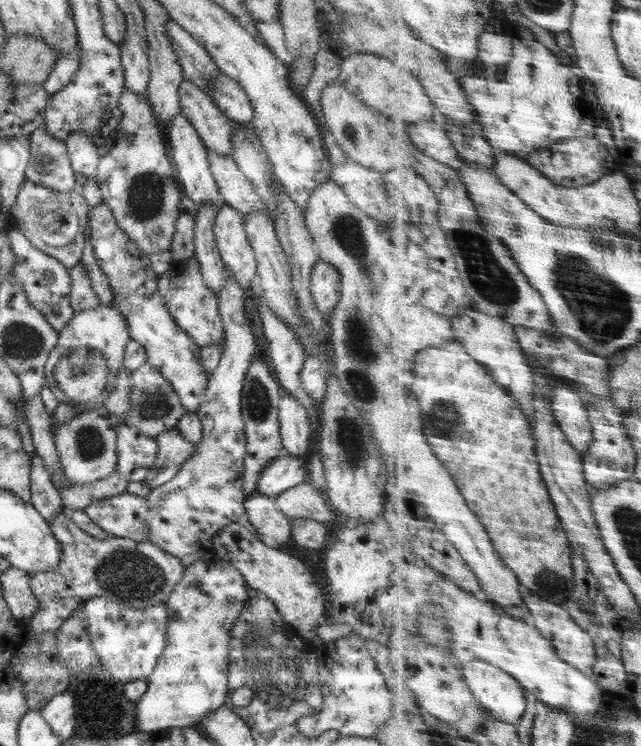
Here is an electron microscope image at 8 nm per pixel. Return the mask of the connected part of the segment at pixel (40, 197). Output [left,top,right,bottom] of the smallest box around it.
[9,180,91,269]

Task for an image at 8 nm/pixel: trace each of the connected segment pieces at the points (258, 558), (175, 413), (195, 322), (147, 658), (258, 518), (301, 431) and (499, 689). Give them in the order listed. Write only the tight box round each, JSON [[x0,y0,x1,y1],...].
[[211,522,327,649],[121,362,186,438],[157,257,225,346],[76,597,168,683],[243,492,291,544],[278,393,310,456],[464,659,528,726]]

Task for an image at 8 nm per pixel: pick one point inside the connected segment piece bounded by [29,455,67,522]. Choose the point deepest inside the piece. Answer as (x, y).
(45, 497)

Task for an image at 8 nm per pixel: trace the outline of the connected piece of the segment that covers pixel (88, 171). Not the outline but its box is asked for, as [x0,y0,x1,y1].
[65,132,99,179]

